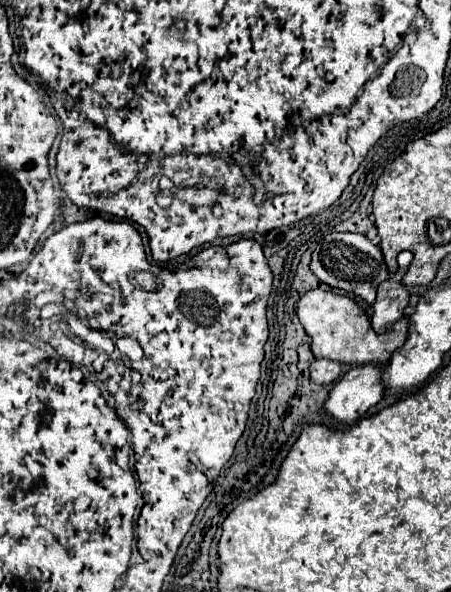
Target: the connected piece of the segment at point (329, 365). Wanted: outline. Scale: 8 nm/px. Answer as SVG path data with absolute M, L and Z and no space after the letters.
M315 359L311 363L311 379L319 385L329 385L329 383L335 383L339 377L341 377L343 369L337 361L331 361L331 359Z

